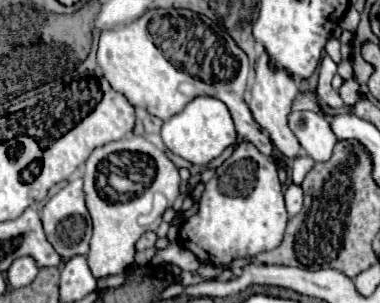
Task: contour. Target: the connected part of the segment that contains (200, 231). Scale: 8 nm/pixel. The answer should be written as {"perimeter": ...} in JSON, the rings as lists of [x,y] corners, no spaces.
{"perimeter":[[[244,142],[206,182],[200,210],[180,226],[178,236],[180,244],[194,252],[200,262],[228,266],[236,258],[274,250],[282,242],[286,222],[288,214],[276,166],[254,144]]]}

